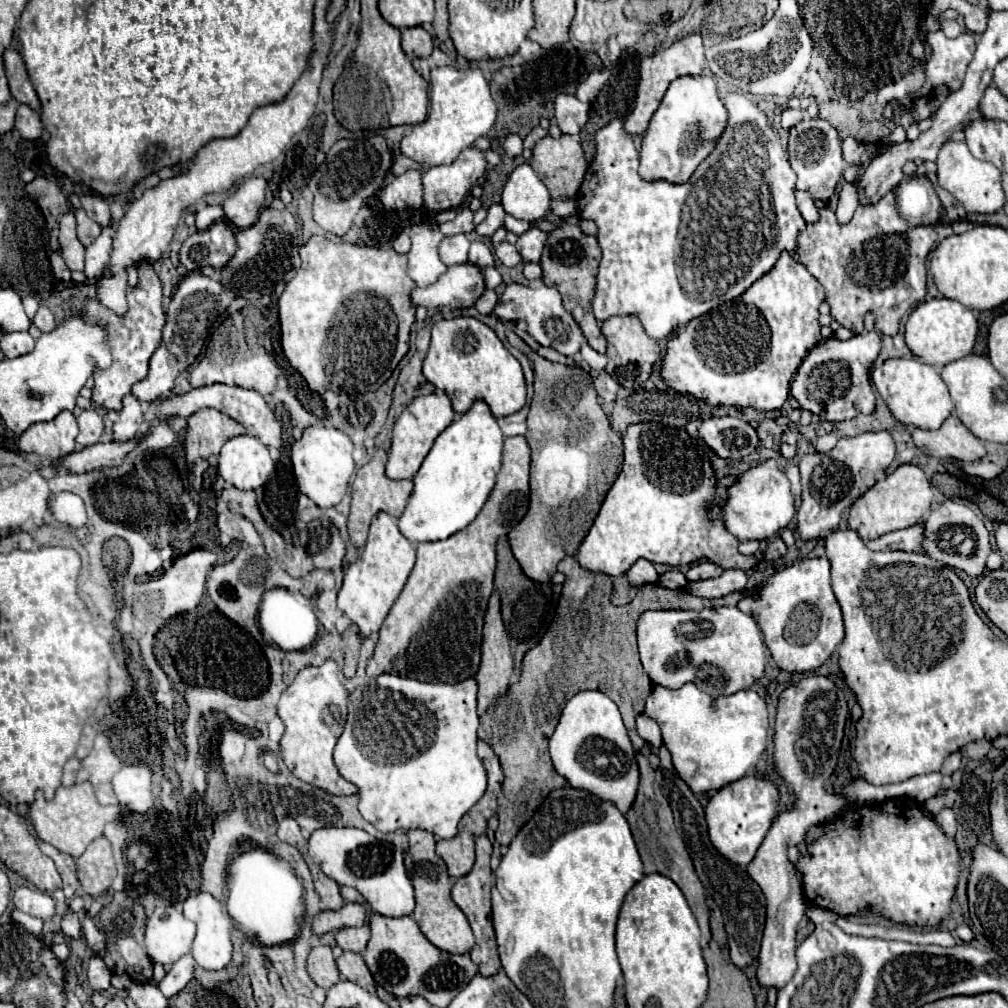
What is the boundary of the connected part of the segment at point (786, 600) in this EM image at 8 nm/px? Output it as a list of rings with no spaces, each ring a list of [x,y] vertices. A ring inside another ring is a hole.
[[[805,558],[795,562],[793,566],[775,572],[769,576],[767,584],[763,586],[761,594],[757,598],[743,598],[737,608],[743,612],[759,612],[759,628],[763,632],[765,644],[771,650],[771,656],[775,664],[781,670],[787,672],[813,672],[821,664],[827,662],[827,658],[835,652],[835,648],[843,642],[845,628],[843,628],[843,618],[841,618],[841,608],[835,600],[835,594],[831,590],[831,564],[827,558]],[[803,604],[815,604],[819,608],[821,618],[819,626],[815,630],[813,624],[801,622],[801,618],[795,616],[795,620],[789,620],[793,610]],[[811,640],[811,642],[809,642]],[[807,642],[807,644],[805,644]]]

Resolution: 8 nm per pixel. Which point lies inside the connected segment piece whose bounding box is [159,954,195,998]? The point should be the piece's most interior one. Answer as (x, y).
(181, 974)

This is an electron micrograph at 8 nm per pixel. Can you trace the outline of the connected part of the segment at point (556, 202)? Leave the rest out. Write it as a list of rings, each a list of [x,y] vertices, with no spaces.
[[[553,198],[551,200],[551,214],[555,214],[557,218],[571,218],[577,216],[577,204],[575,198]]]

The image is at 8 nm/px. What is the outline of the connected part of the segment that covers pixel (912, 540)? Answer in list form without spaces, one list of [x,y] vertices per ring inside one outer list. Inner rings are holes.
[[[915,524],[905,530],[895,530],[883,534],[875,540],[869,540],[871,550],[905,550],[905,552],[923,552],[923,524]]]

